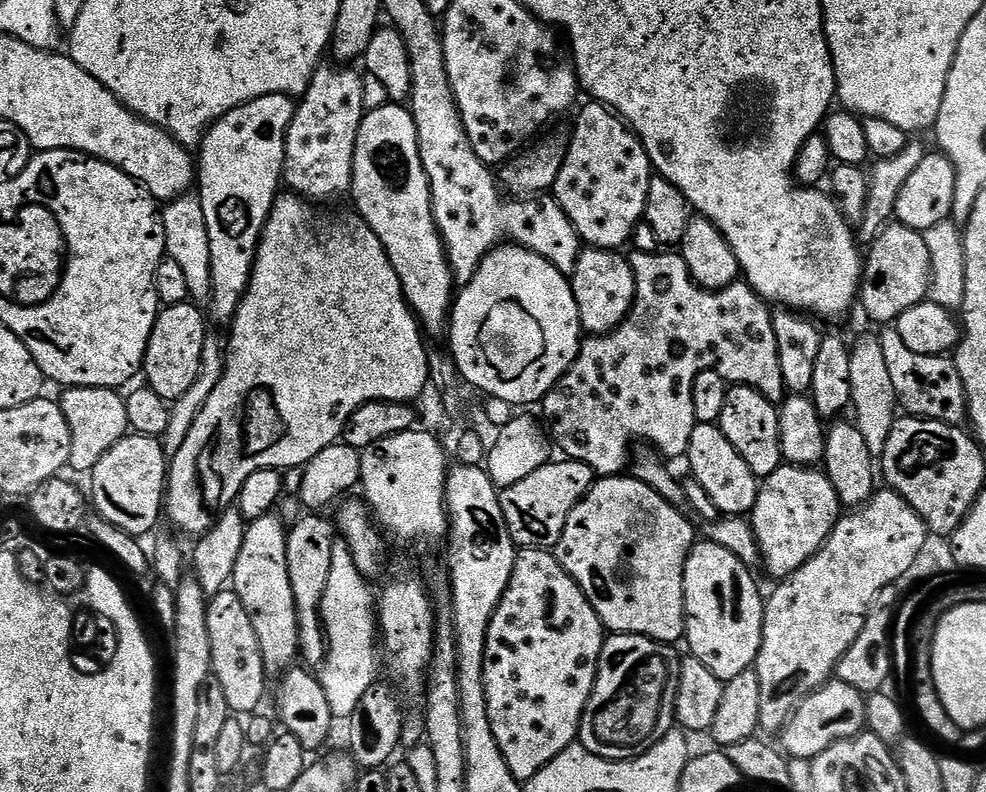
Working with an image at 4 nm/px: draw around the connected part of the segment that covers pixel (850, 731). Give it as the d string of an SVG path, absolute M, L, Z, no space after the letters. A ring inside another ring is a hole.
M833 678L827 684L823 684L817 692L807 696L796 708L779 733L778 744L791 759L813 761L818 754L830 750L830 746L860 735L865 728L865 693L854 690L854 686Z

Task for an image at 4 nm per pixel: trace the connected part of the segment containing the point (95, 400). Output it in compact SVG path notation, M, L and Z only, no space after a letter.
M64 388L61 393L58 403L70 426L68 468L84 474L91 473L102 454L129 435L124 396L115 388Z

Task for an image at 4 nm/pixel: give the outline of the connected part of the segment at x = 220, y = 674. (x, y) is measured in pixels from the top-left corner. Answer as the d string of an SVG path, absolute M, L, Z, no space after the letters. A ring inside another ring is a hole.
M231 590L219 592L208 602L206 626L210 630L210 658L212 659L212 676L226 690L226 702L233 713L252 714L264 700L264 663L262 649L258 646L258 637L242 606L242 598Z

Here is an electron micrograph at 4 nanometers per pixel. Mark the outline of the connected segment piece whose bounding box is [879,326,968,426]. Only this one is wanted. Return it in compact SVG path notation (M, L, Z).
M895 326L885 327L879 333L879 338L887 371L893 382L895 403L901 409L904 407L907 415L959 426L967 421L966 390L962 390L962 378L958 375L955 359L947 355L914 354L914 350L906 350L906 342L902 342Z

